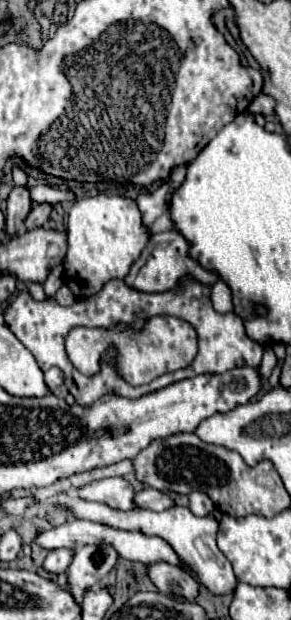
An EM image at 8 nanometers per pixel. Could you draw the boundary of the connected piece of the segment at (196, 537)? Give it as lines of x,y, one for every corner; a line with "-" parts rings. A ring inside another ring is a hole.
65,492
57,494
55,506
71,512
73,518
77,518
77,520
101,522
105,526
113,526
113,528
119,528
119,530
137,530
141,534
163,538
165,542
169,542
169,546
173,546
175,554
191,570
191,574
197,578
197,582
201,586
205,586
215,596
231,594
237,588
237,578
233,574
231,562
221,554
221,550
215,544
215,536
217,536
217,528
219,528
215,518
195,516
189,508
181,508
181,506
173,506
173,508
163,510
159,514
151,512
151,510
139,510
139,508
123,512
123,510
113,510
113,508
101,504
101,502
85,502
81,498
73,498

